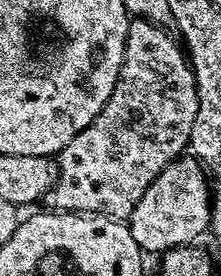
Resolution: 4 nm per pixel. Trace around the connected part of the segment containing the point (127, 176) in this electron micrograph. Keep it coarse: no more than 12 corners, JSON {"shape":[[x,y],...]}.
{"shape":[[127,25],[117,85],[59,151],[52,211],[130,220],[188,150],[195,74]]}

